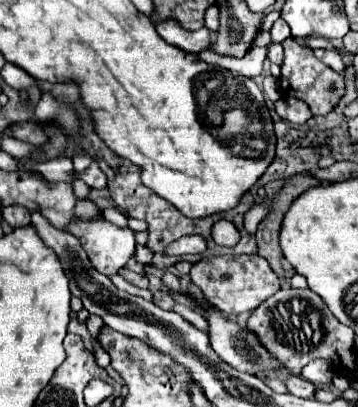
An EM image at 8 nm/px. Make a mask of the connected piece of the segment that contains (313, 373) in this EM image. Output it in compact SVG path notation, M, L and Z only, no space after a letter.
M315 360L315 362L309 362L303 368L301 376L307 378L309 382L313 382L313 384L331 384L333 370L331 370L331 366L325 360Z

